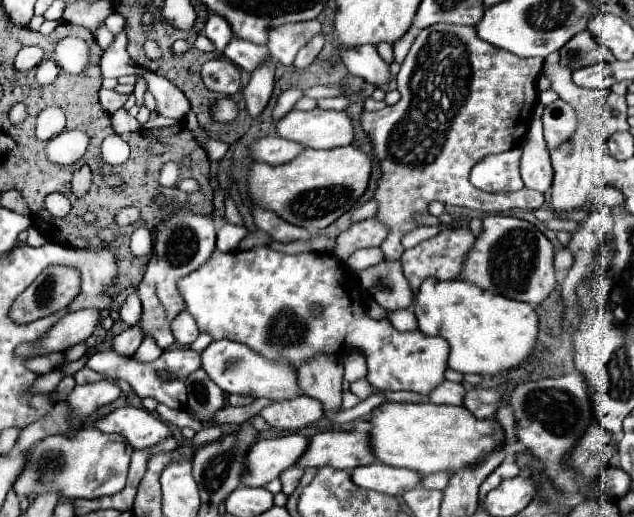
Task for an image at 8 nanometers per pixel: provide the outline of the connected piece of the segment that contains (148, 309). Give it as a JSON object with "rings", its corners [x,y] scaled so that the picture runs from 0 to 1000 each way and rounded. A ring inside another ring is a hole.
{"rings":[[[290,410],[290,414],[274,414],[262,429],[252,433],[243,480],[240,480],[240,499],[233,507],[230,530],[218,553],[218,573],[227,588],[224,619],[221,631],[230,650],[240,650],[256,677],[262,677],[268,665],[274,665],[274,650],[268,638],[271,619],[293,600],[290,580],[284,576],[281,561],[281,542],[315,518],[341,484],[341,445],[338,429],[328,418],[315,418],[306,410]]]}

